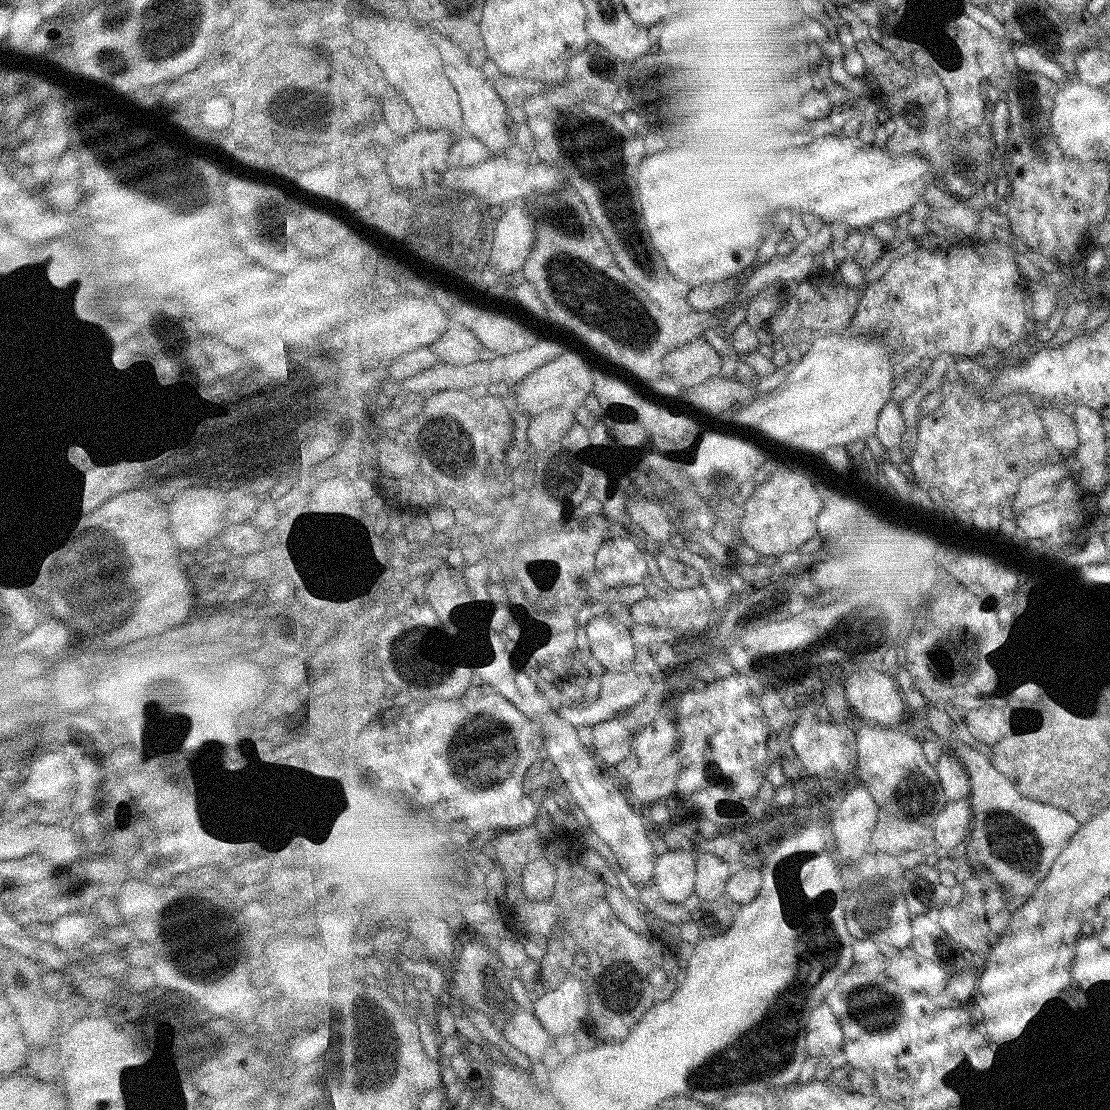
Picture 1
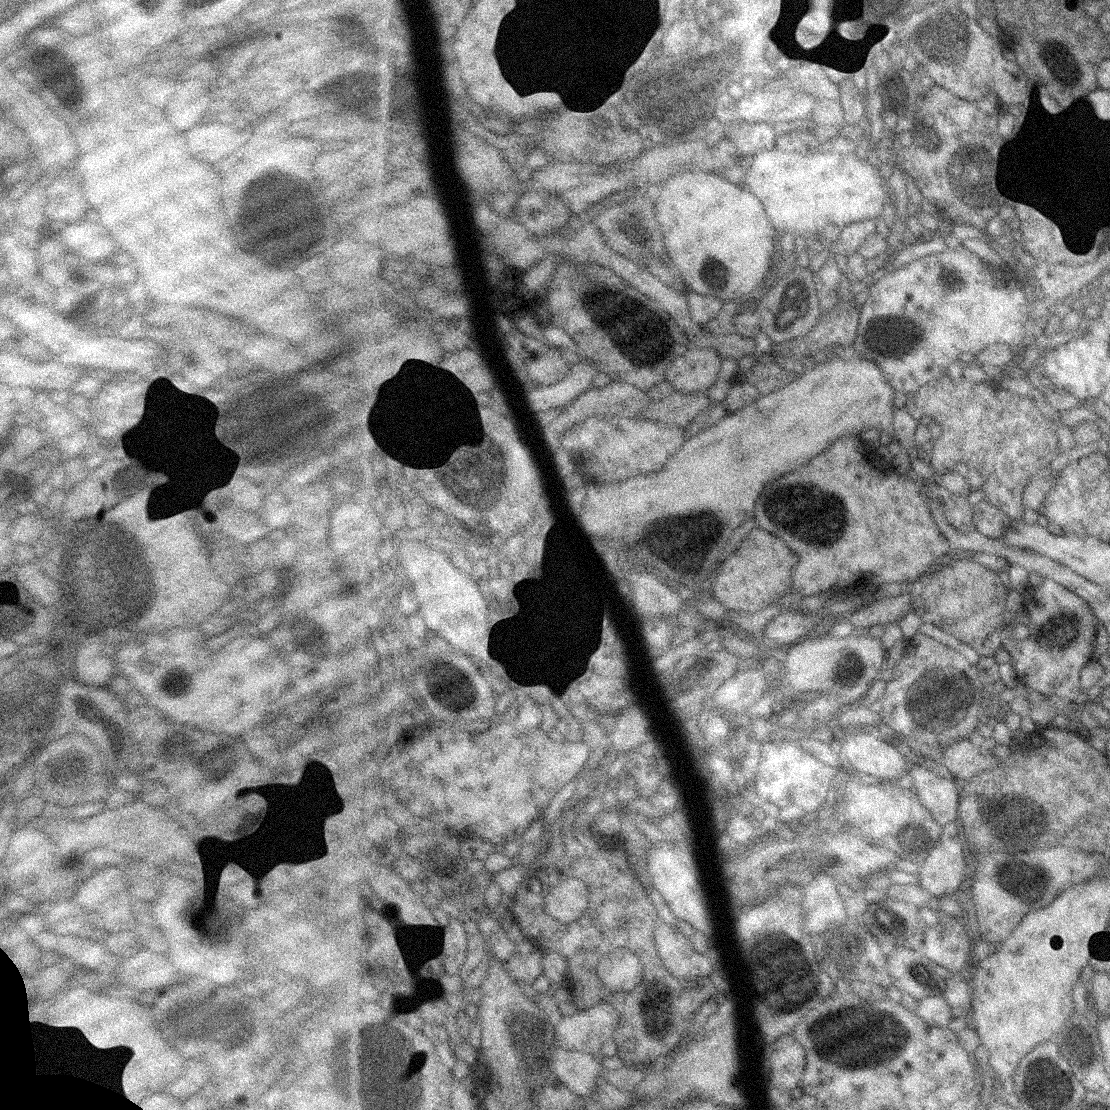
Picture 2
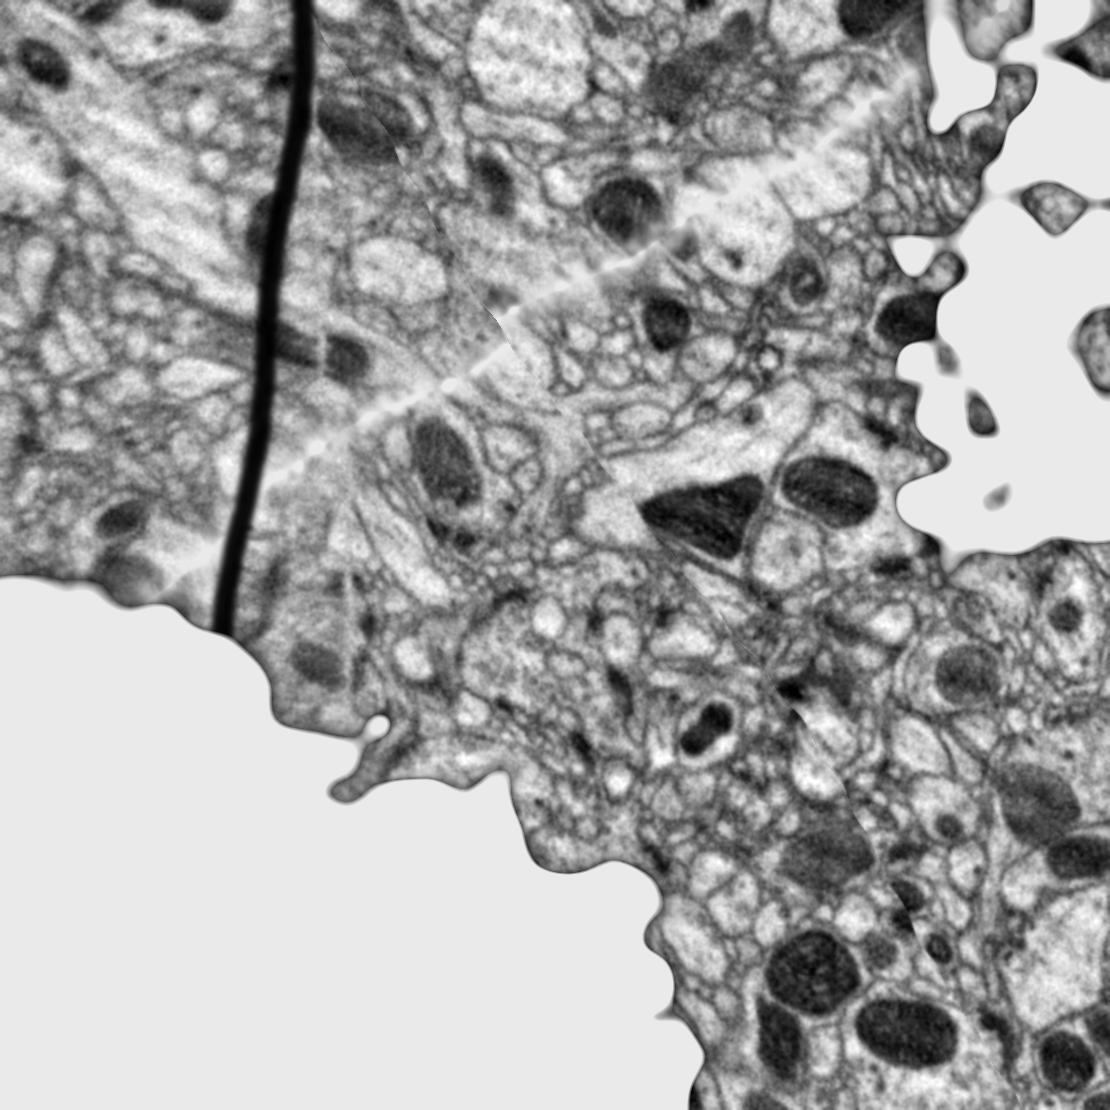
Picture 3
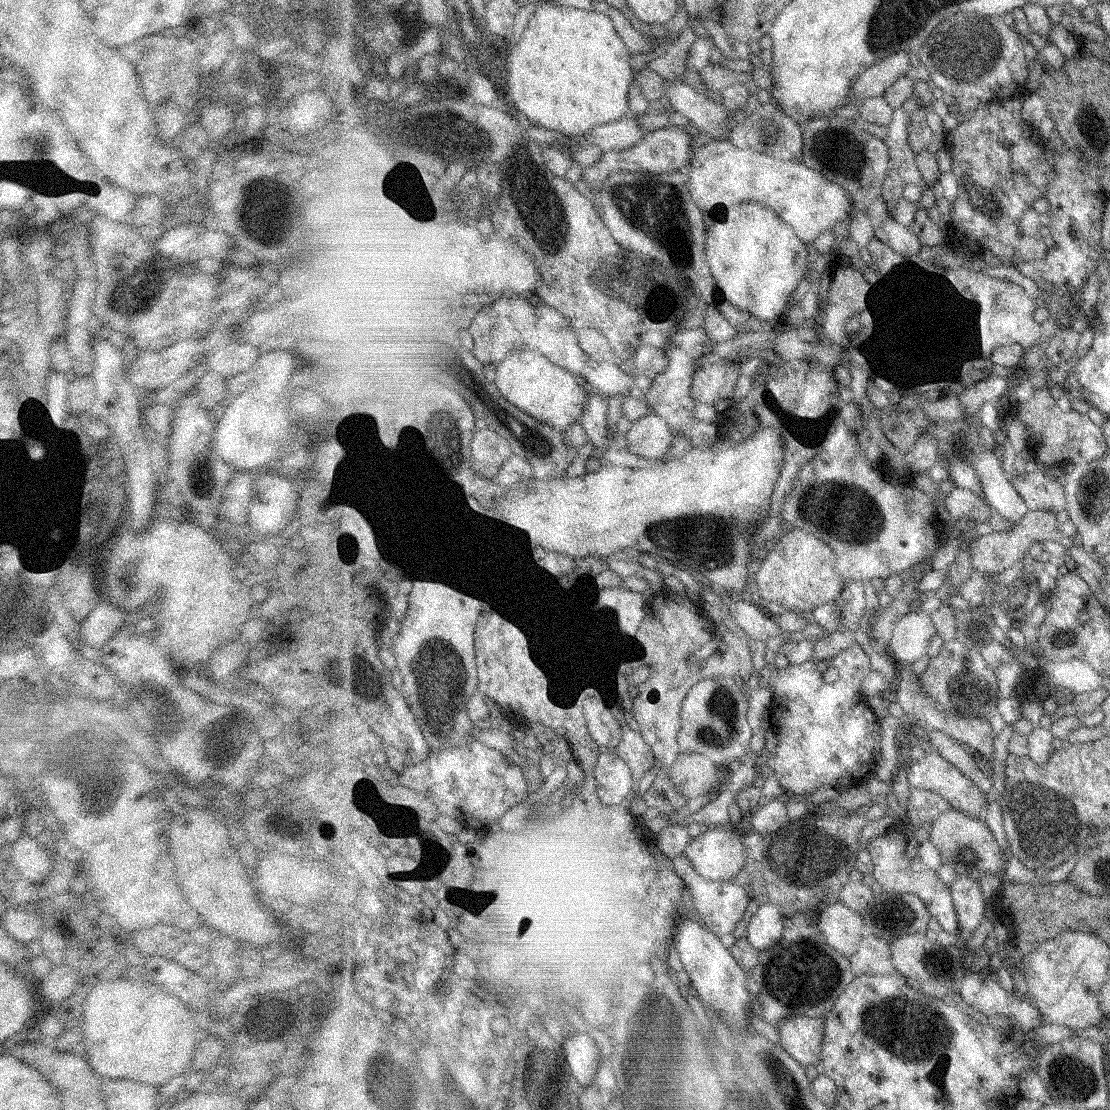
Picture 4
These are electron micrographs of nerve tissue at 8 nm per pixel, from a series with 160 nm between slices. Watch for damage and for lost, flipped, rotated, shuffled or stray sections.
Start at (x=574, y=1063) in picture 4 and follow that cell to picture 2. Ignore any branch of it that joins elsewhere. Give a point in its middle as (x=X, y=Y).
(x=587, y=1031)

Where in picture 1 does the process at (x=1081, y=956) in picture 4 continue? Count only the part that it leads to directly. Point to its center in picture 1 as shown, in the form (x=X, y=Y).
(x=1022, y=981)

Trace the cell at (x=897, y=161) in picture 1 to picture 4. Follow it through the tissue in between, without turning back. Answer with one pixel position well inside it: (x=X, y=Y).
(x=722, y=175)

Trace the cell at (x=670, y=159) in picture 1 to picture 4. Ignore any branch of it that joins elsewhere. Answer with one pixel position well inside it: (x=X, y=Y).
(x=758, y=260)

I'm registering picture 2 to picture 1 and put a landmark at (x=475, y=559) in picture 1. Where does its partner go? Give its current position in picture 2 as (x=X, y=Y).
(x=491, y=585)

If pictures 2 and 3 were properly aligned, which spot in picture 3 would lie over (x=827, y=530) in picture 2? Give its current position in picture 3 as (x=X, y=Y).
(x=842, y=506)

